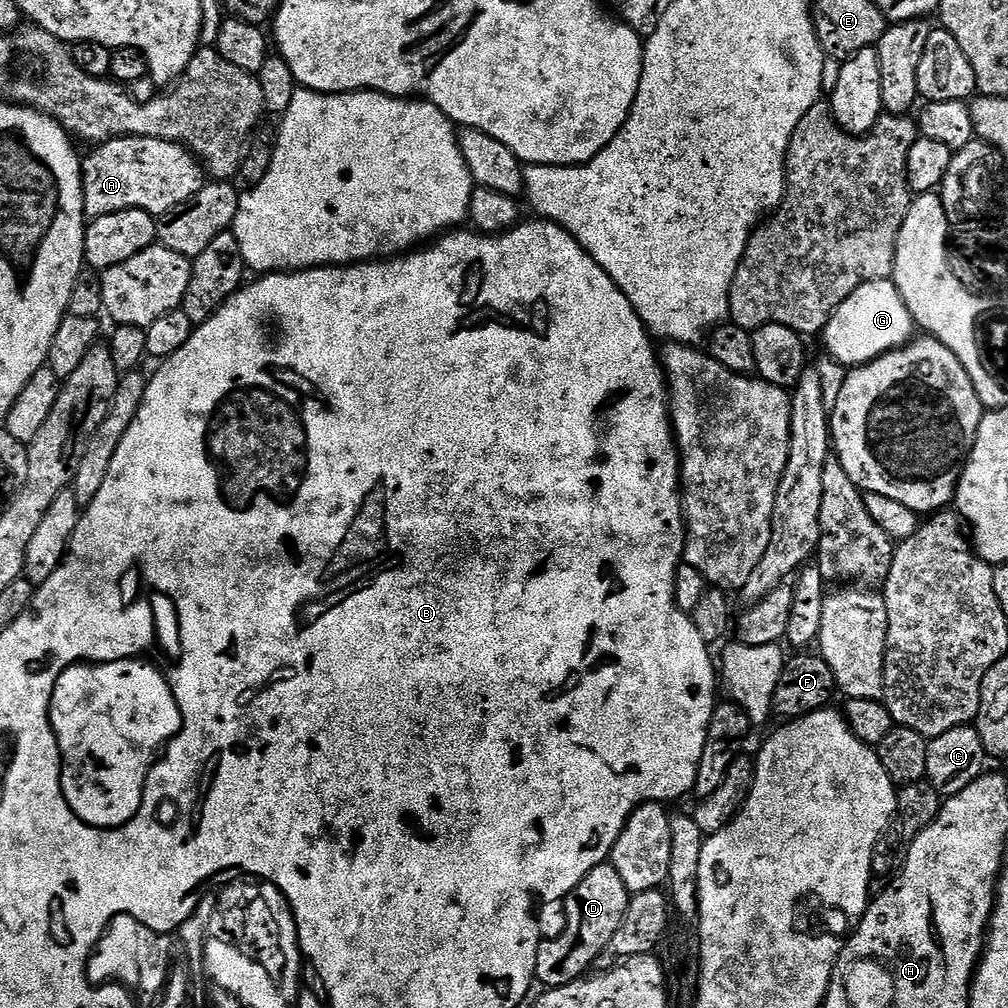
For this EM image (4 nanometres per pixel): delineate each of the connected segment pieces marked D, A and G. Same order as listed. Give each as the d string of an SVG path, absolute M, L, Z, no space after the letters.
M610 862L594 866L582 882L563 901L564 933L553 940L541 939L536 959L536 980L545 989L566 986L581 979L595 965L598 954L614 938L614 930L622 923L622 914L626 914L630 894L618 870Z
M118 136L97 143L96 148L82 160L82 190L84 191L84 215L88 218L114 214L131 208L141 208L151 216L162 217L179 204L185 204L191 196L198 194L206 183L206 173L198 163L197 157L182 144L169 140L159 140L149 136Z
M871 280L860 284L830 318L822 333L824 348L840 364L859 366L877 360L882 354L902 348L913 339L914 321L906 302L891 280Z

